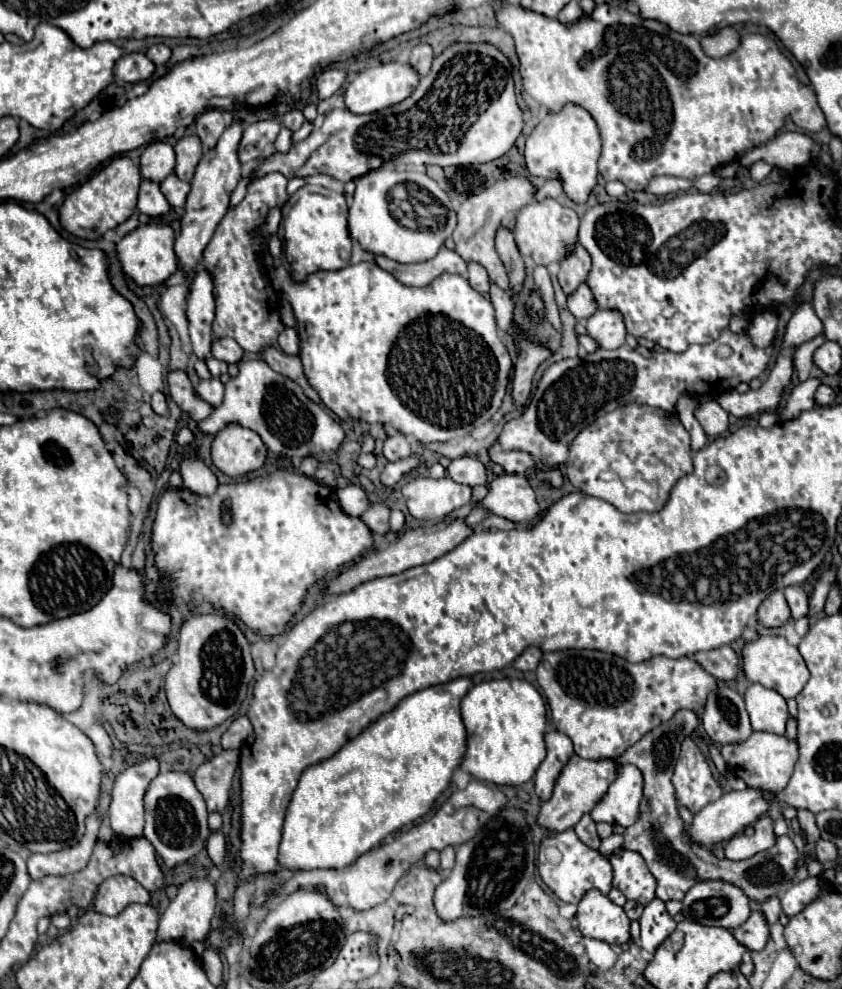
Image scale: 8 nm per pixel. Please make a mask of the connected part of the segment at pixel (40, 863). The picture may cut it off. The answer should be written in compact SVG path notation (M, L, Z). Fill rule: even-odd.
M96 815L88 817L86 821L86 833L82 837L82 841L78 841L72 849L62 849L56 853L34 853L28 857L28 873L32 879L40 879L46 875L68 875L68 873L76 873L82 871L90 857L92 857L92 849L98 841L98 827L100 827L100 819Z

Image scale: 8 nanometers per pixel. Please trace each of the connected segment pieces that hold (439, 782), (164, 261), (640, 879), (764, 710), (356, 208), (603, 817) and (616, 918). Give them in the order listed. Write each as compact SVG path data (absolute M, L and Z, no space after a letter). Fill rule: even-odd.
M460 677L460 679L454 679L454 681L444 683L444 685L436 685L436 687L416 691L414 695L402 699L396 709L392 709L390 713L382 715L378 721L368 725L358 737L350 739L334 757L330 757L330 759L326 759L318 765L308 767L302 773L294 795L292 795L292 801L288 805L288 823L284 823L284 833L282 833L282 843L280 843L280 857L278 857L280 865L286 867L286 869L294 867L294 869L302 869L302 871L306 871L306 869L344 869L344 865L350 865L352 861L356 861L356 857L360 857L360 853L366 853L368 849L376 847L386 835L402 829L408 823L414 823L416 819L426 815L432 809L438 795L448 787L452 771L460 765L460 759L466 751L466 729L464 729L464 723L462 723L462 717L460 717L460 701L468 693L470 687L472 687L472 679L470 677L468 679Z
M164 223L140 225L118 241L118 257L124 273L138 285L160 285L178 269L178 257L174 253L174 229Z
M620 851L610 857L612 863L612 887L620 889L626 899L632 899L640 905L648 905L654 899L656 879L648 873L644 859L632 851Z
M754 683L748 687L744 701L754 731L768 731L780 735L786 733L788 707L786 707L786 699L780 697L778 691Z
M374 169L356 179L354 201L350 205L350 235L376 255L386 255L398 263L428 261L456 227L450 197L422 171Z
M620 765L614 783L608 787L606 795L590 811L590 817L600 823L630 827L638 819L638 807L642 801L644 779L638 767Z
M592 889L578 903L578 929L584 937L622 945L630 939L630 919L624 909L612 903L598 889Z

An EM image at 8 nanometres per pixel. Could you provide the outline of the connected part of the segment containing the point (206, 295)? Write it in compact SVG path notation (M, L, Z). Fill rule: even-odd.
M198 271L188 287L186 295L186 317L188 333L192 341L192 351L200 359L210 357L212 345L212 321L214 321L214 295L212 295L212 277L208 271Z

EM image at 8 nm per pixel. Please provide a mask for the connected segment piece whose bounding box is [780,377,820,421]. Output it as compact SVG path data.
M808 377L806 381L798 383L786 403L786 407L780 413L780 419L792 419L798 417L802 411L808 411L814 407L814 391L820 385L820 377Z

